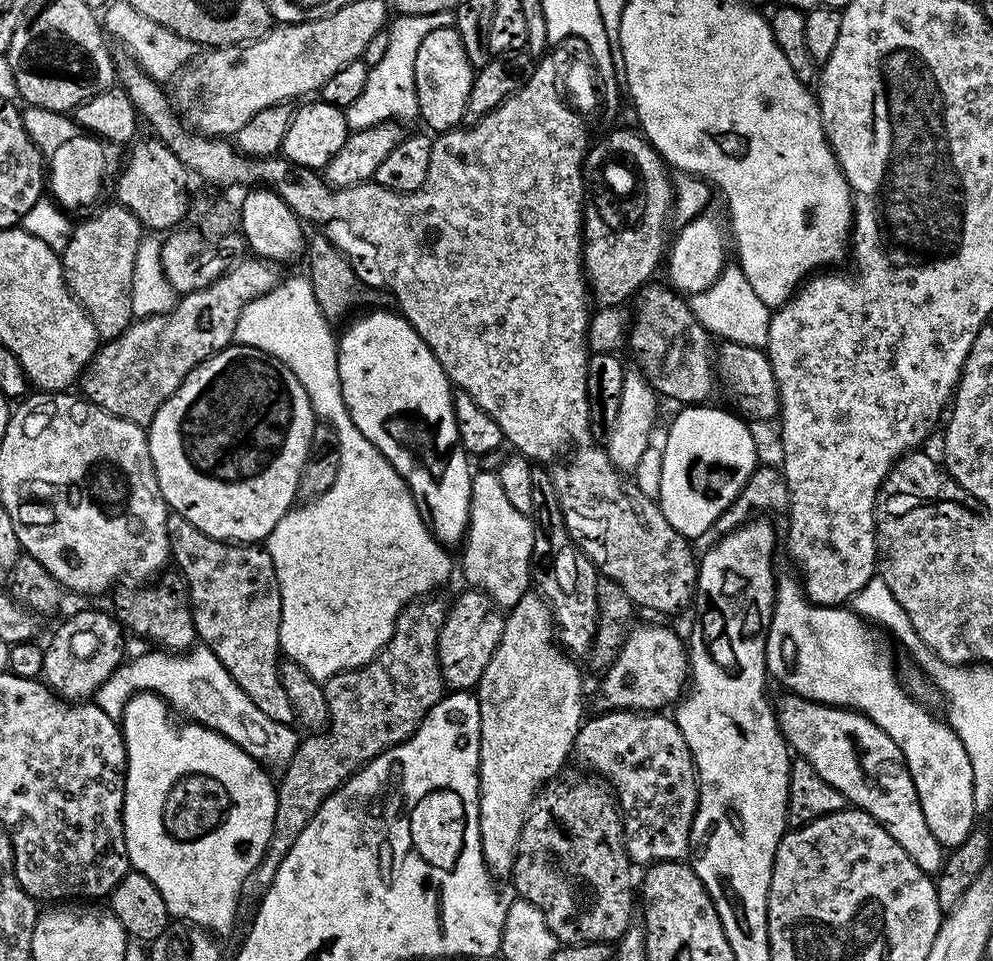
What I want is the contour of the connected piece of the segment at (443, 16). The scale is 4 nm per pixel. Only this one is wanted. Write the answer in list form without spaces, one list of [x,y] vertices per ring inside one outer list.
[[[455,11],[418,14],[417,16],[397,15],[387,29],[390,42],[386,46],[386,54],[377,64],[369,67],[366,90],[362,90],[355,106],[347,109],[349,129],[372,128],[376,124],[385,123],[389,119],[388,111],[395,106],[396,100],[404,100],[407,96],[409,99],[415,93],[414,64],[418,48],[425,41],[426,34],[432,30],[438,30],[439,27],[453,27],[455,23]]]

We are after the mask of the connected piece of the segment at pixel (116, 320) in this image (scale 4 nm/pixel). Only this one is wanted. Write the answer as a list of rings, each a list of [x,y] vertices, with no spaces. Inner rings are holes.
[[[118,202],[111,203],[73,227],[72,237],[62,253],[64,280],[72,297],[82,305],[90,322],[94,322],[94,330],[101,341],[120,336],[122,330],[132,325],[134,258],[138,258],[142,239],[140,223],[132,211]]]

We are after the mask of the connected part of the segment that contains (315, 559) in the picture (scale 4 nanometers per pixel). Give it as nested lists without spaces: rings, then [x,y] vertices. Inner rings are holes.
[[[300,274],[289,280],[281,279],[277,288],[248,303],[240,312],[235,338],[235,343],[254,346],[290,366],[310,398],[312,411],[336,429],[340,443],[340,465],[334,486],[326,494],[289,510],[266,541],[282,594],[281,653],[302,666],[317,682],[330,679],[336,672],[369,664],[390,642],[400,611],[411,600],[435,593],[432,591],[446,583],[452,572],[449,549],[432,537],[425,513],[418,510],[407,482],[350,418],[338,378],[338,336],[335,331],[332,333],[332,328],[318,306],[318,298],[314,298],[307,275]]]

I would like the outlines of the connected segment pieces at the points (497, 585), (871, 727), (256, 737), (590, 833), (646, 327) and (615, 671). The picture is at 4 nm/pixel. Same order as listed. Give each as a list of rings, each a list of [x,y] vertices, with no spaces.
[[[477,471],[470,490],[468,530],[462,541],[467,583],[485,592],[500,609],[513,608],[530,590],[535,537],[533,517],[521,514],[506,499],[502,482],[498,482],[495,471]]]
[[[795,694],[785,695],[785,700],[781,704],[775,705],[774,711],[776,720],[780,724],[780,732],[784,735],[784,743],[799,759],[810,762],[834,790],[838,790],[844,795],[845,801],[853,808],[860,808],[866,814],[870,814],[910,854],[922,872],[929,874],[939,873],[944,867],[946,859],[946,849],[930,834],[930,826],[926,826],[926,814],[922,814],[922,806],[918,794],[914,790],[914,778],[910,778],[910,770],[906,766],[906,758],[902,750],[882,730],[874,723],[870,717],[863,712],[849,710],[831,704],[819,704],[816,700],[807,700],[805,696]]]
[[[193,646],[179,654],[167,650],[151,651],[137,660],[129,659],[121,663],[112,677],[96,691],[95,703],[106,710],[110,718],[119,721],[129,698],[137,692],[155,692],[181,717],[220,732],[269,769],[283,770],[290,758],[294,758],[298,743],[297,729],[282,722],[274,722],[274,718],[266,718],[266,714],[262,714],[262,710],[258,710],[258,706],[246,698],[242,686],[230,678],[226,666],[218,662],[211,650]]]
[[[591,779],[545,786],[536,793],[518,838],[510,877],[517,893],[542,910],[546,926],[561,945],[612,944],[634,924],[628,909],[632,896],[634,900],[634,865],[624,849],[620,806],[603,779]]]
[[[649,282],[636,293],[634,319],[626,337],[627,347],[636,355],[646,379],[661,397],[677,400],[680,406],[700,406],[718,388],[718,369],[714,363],[713,337],[698,322],[692,305],[667,283]]]
[[[637,623],[635,627],[631,629],[624,640],[624,645],[621,646],[620,652],[614,658],[611,665],[609,665],[607,671],[603,673],[602,678],[604,678],[604,685],[601,686],[600,692],[604,695],[604,700],[609,709],[612,710],[631,710],[633,712],[655,712],[657,710],[664,710],[664,708],[669,704],[669,706],[675,705],[677,701],[681,699],[682,693],[685,691],[686,685],[690,680],[690,669],[688,667],[688,648],[680,641],[680,636],[676,632],[671,632],[668,628],[663,628],[660,624],[640,624]]]

